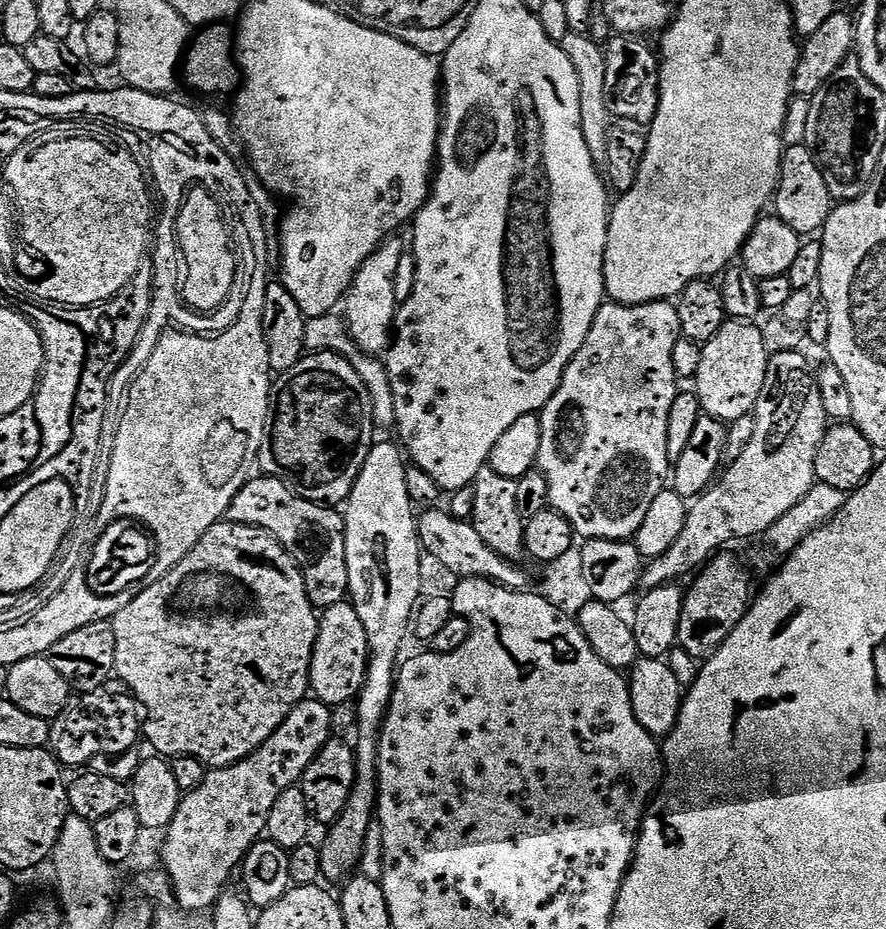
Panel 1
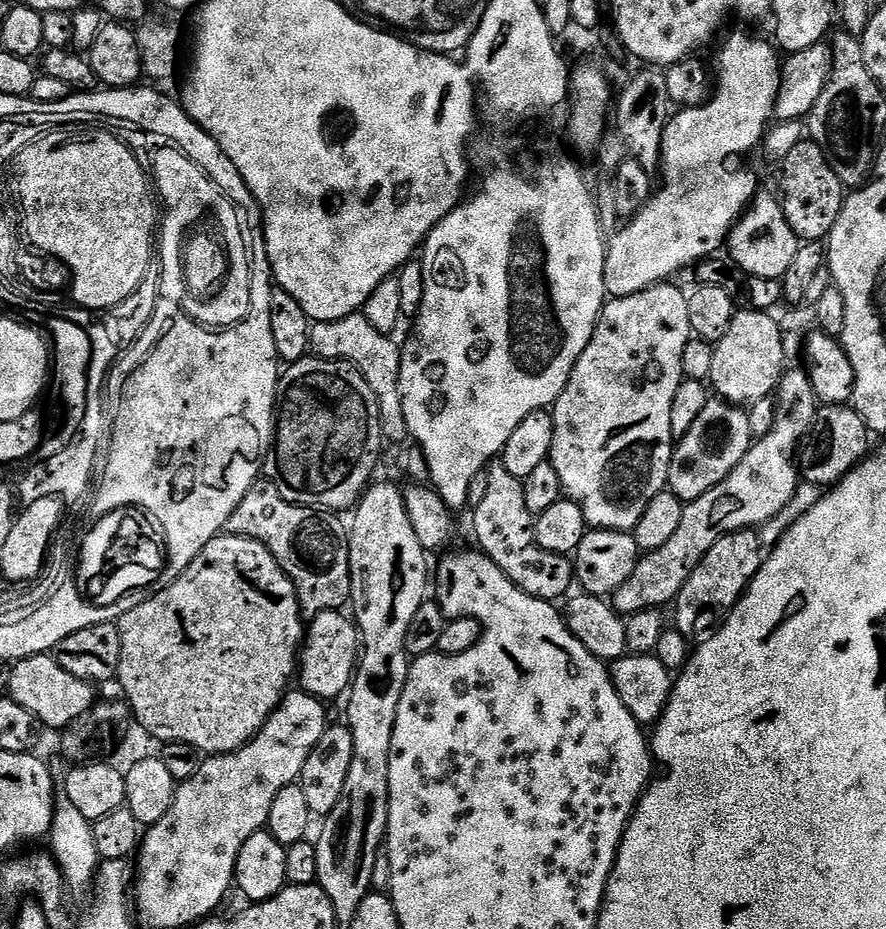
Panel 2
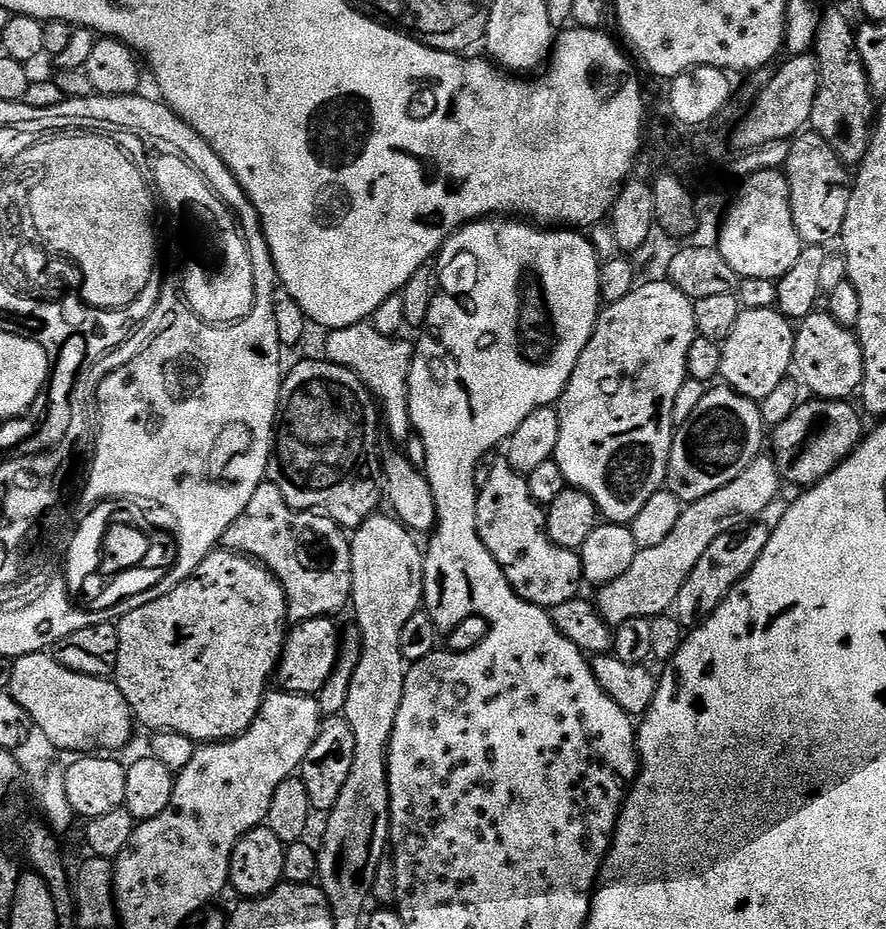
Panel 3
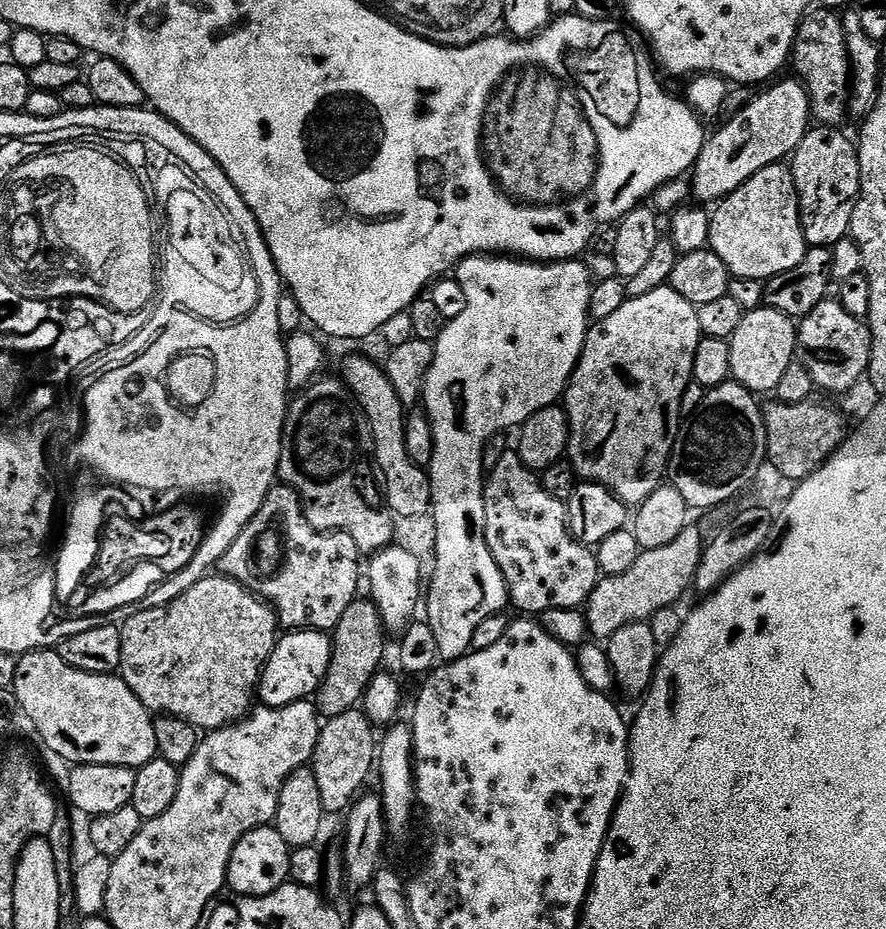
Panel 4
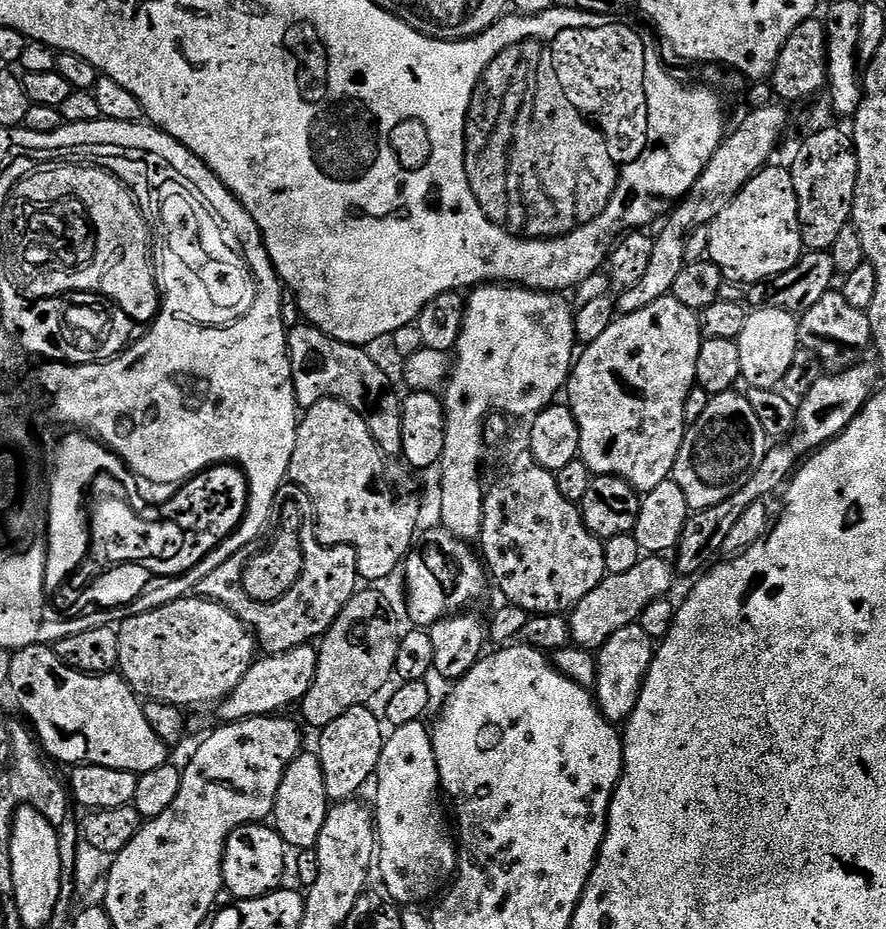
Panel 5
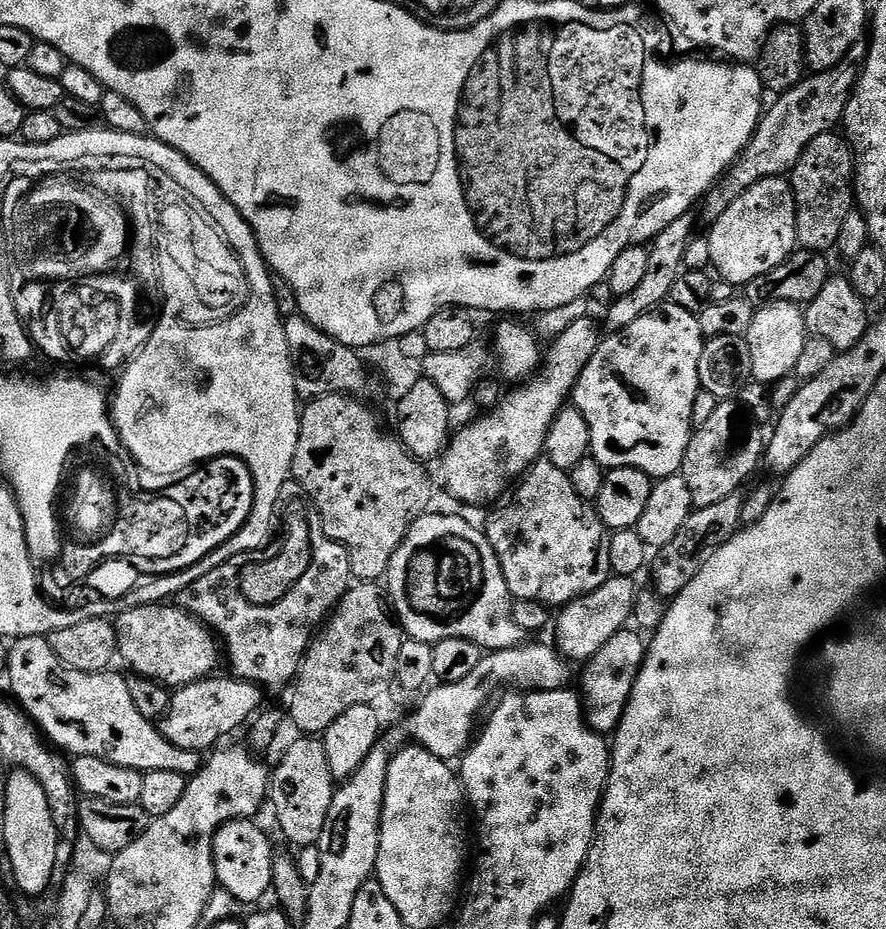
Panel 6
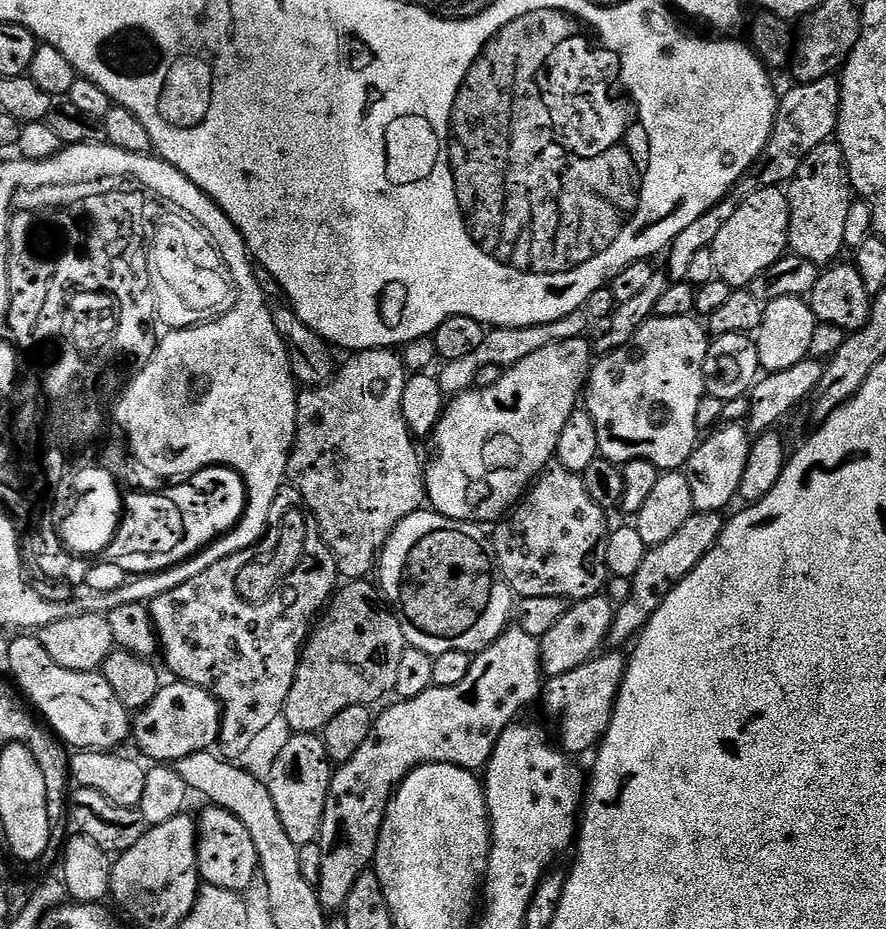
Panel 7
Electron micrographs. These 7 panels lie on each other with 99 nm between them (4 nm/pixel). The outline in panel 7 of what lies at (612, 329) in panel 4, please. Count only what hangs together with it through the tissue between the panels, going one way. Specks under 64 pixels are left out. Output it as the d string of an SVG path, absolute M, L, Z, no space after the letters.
M653 315L637 330L634 338L626 342L626 346L601 355L593 363L586 385L586 410L594 418L603 459L621 466L629 464L631 460L645 460L661 470L680 470L687 465L698 443L695 419L699 403L706 395L704 367L709 343L709 333L699 319Z

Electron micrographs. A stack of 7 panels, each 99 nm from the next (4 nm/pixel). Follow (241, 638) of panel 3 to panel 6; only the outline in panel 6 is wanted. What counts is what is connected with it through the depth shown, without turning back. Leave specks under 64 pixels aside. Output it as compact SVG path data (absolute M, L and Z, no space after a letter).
M167 603L138 606L115 618L116 651L137 676L145 676L169 690L184 688L213 675L222 652L218 640L202 621L183 607L168 608Z

